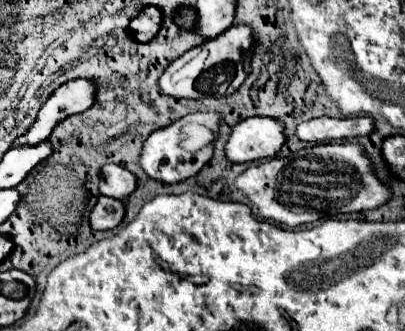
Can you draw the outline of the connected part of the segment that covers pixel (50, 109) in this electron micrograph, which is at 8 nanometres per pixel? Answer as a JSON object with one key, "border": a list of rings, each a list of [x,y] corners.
{"border":[[[82,77],[60,85],[40,109],[32,129],[28,129],[28,133],[18,137],[16,145],[24,145],[24,143],[38,145],[40,141],[50,137],[56,123],[60,123],[68,115],[90,109],[94,101],[96,101],[96,83],[92,79]]]}

